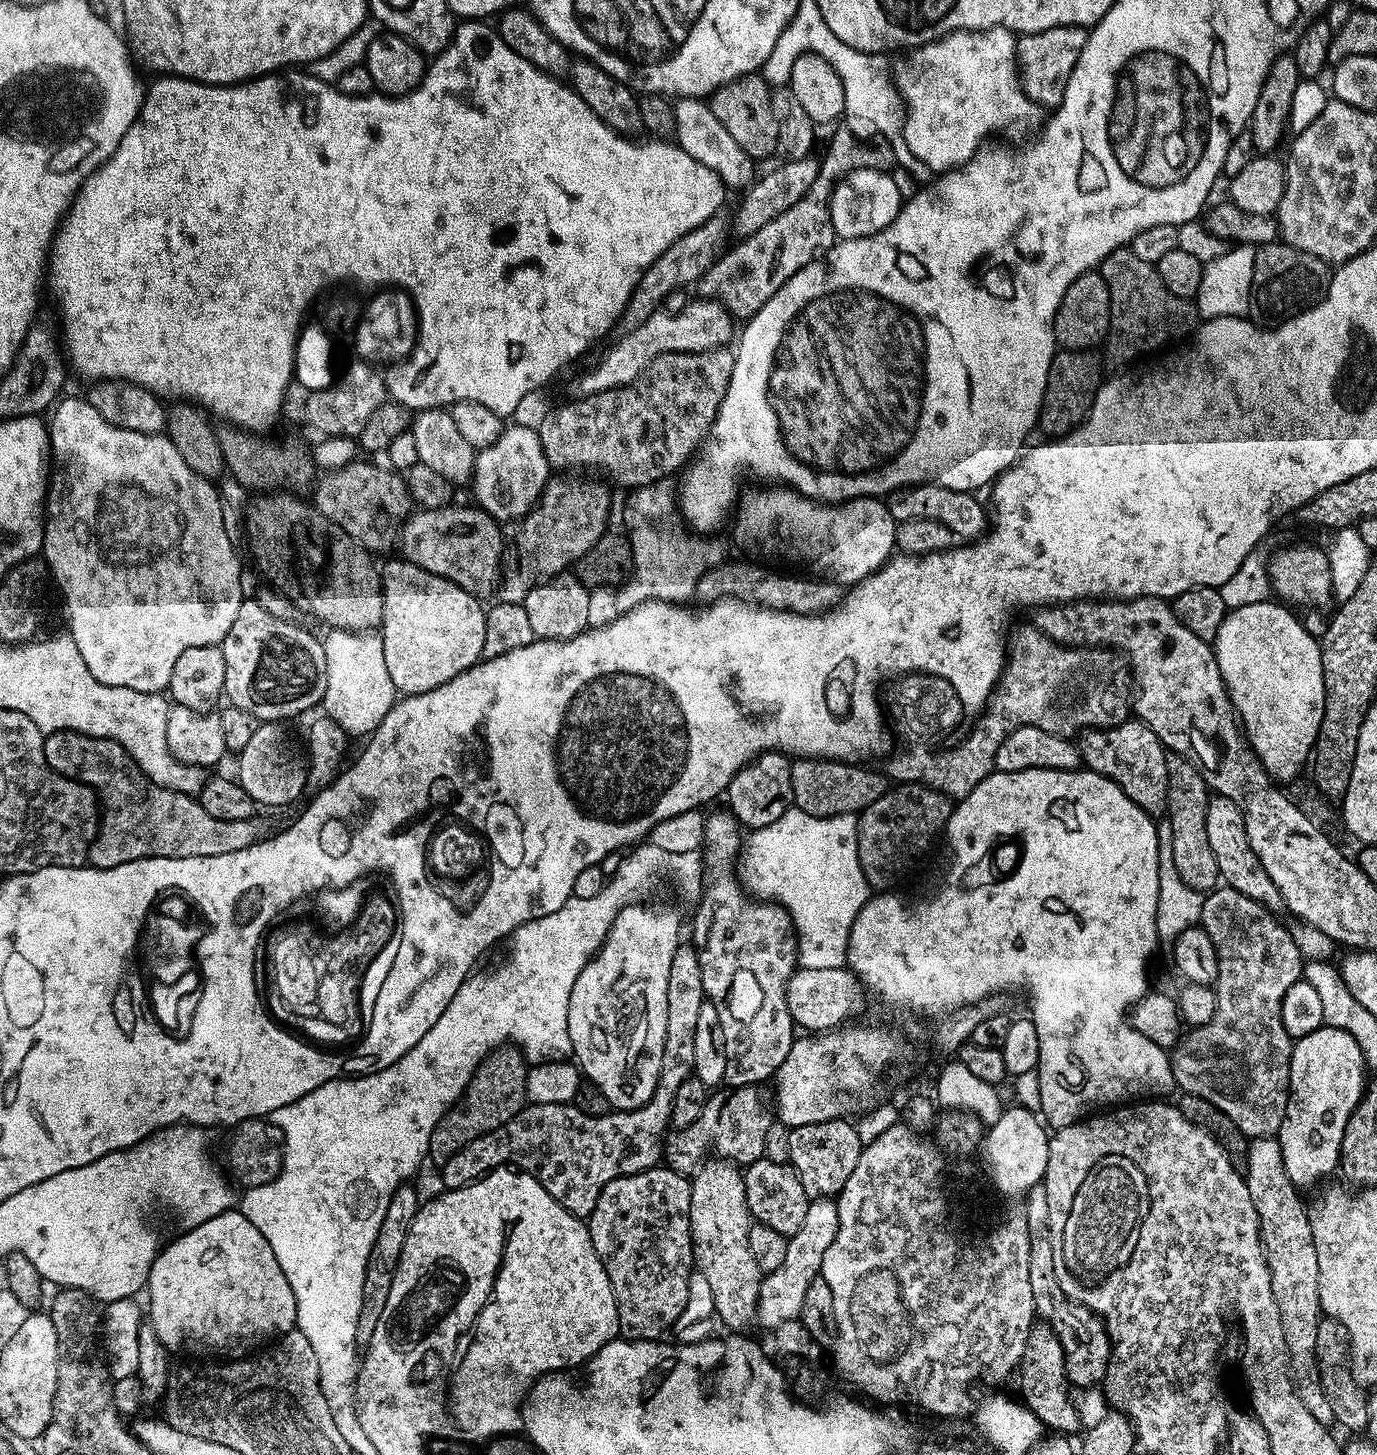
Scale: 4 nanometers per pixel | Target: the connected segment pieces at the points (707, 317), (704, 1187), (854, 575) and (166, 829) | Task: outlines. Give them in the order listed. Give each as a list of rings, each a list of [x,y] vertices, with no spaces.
[[[693,299],[677,312],[659,311],[650,314],[642,326],[624,332],[621,340],[593,366],[576,380],[576,396],[583,398],[593,396],[606,390],[614,390],[634,382],[650,366],[654,358],[671,352],[709,352],[715,348],[725,347],[732,336],[732,317],[716,300]]]
[[[719,1158],[707,1161],[691,1177],[692,1193],[690,1194],[690,1230],[692,1231],[692,1259],[695,1271],[700,1272],[707,1279],[714,1294],[714,1312],[719,1323],[724,1324],[733,1333],[740,1334],[751,1324],[757,1323],[756,1307],[762,1273],[758,1262],[754,1262],[754,1254],[750,1254],[750,1226],[753,1218],[748,1213],[746,1202],[746,1186],[744,1185],[743,1171],[737,1165]]]
[[[787,486],[764,488],[756,488],[753,492],[745,491],[734,508],[736,540],[752,555],[749,557],[760,562],[771,562],[776,566],[793,564],[796,567],[793,569],[796,570],[813,568],[816,571],[813,573],[817,577],[827,578],[841,586],[857,584],[858,581],[877,572],[879,568],[883,568],[884,563],[892,559],[896,548],[898,522],[890,514],[887,503],[883,499],[859,496],[856,500],[821,502],[801,496],[799,492]]]
[[[50,732],[44,738],[44,757],[59,776],[67,776],[69,780],[78,780],[85,784],[86,787],[92,789],[96,793],[100,802],[100,825],[96,831],[94,842],[88,851],[87,863],[93,868],[113,868],[114,866],[122,866],[126,862],[134,862],[142,858],[206,858],[214,854],[234,854],[234,850],[246,850],[251,844],[258,844],[261,840],[269,835],[270,829],[260,821],[260,818],[250,820],[239,820],[238,822],[226,822],[213,818],[212,815],[206,814],[206,810],[202,810],[199,799],[196,796],[187,796],[181,792],[174,790],[166,790],[162,786],[158,786],[154,782],[150,782],[150,778],[146,778],[146,774],[142,774],[142,770],[134,762],[134,758],[126,751],[118,742],[107,740],[106,738],[94,738],[87,736],[81,732]]]

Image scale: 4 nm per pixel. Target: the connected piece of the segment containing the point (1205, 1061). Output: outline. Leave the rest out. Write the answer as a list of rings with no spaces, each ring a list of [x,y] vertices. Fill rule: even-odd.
[[[1217,886],[1204,896],[1199,927],[1210,934],[1214,954],[1218,954],[1214,1018],[1185,1031],[1170,1052],[1176,1088],[1181,1093],[1214,1102],[1218,1110],[1234,1118],[1234,1126],[1238,1126],[1238,1130],[1249,1138],[1275,1137],[1282,1126],[1288,1101],[1290,1054],[1294,1039],[1287,1032],[1280,1015],[1284,995],[1290,986],[1302,979],[1305,965],[1291,931],[1287,927],[1284,929],[1272,916],[1275,915],[1257,900],[1246,898],[1246,894],[1227,886]]]

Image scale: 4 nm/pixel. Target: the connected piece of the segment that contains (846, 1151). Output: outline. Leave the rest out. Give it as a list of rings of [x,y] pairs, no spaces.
[[[848,1118],[810,1122],[810,1126],[798,1126],[787,1133],[786,1160],[798,1174],[802,1190],[806,1190],[809,1201],[839,1196],[847,1180],[850,1179],[850,1174],[854,1174],[854,1166],[858,1166],[862,1139],[860,1140],[859,1130],[852,1124],[855,1123]]]

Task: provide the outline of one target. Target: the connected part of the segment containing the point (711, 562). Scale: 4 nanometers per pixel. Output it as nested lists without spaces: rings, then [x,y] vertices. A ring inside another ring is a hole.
[[[668,482],[648,484],[629,496],[632,497],[624,520],[628,523],[626,535],[632,547],[632,574],[619,589],[619,599],[628,606],[648,600],[691,601],[701,578],[725,563],[723,542],[679,528],[682,517],[678,511],[678,496]]]

